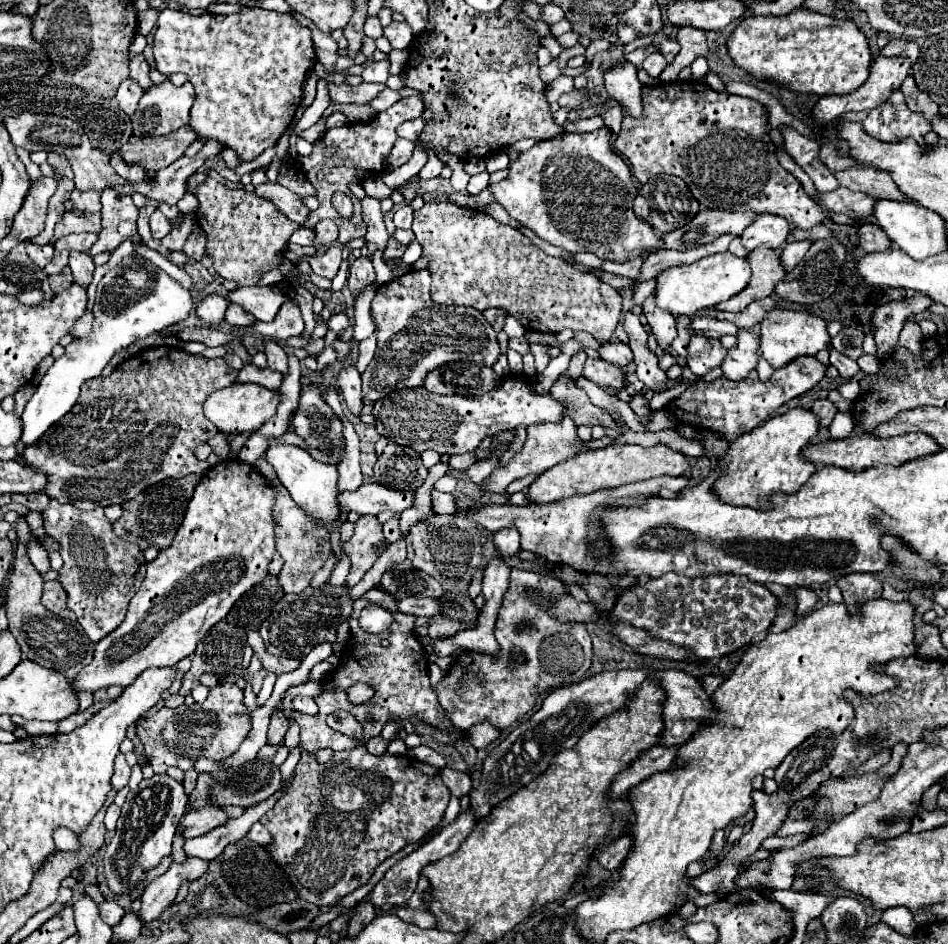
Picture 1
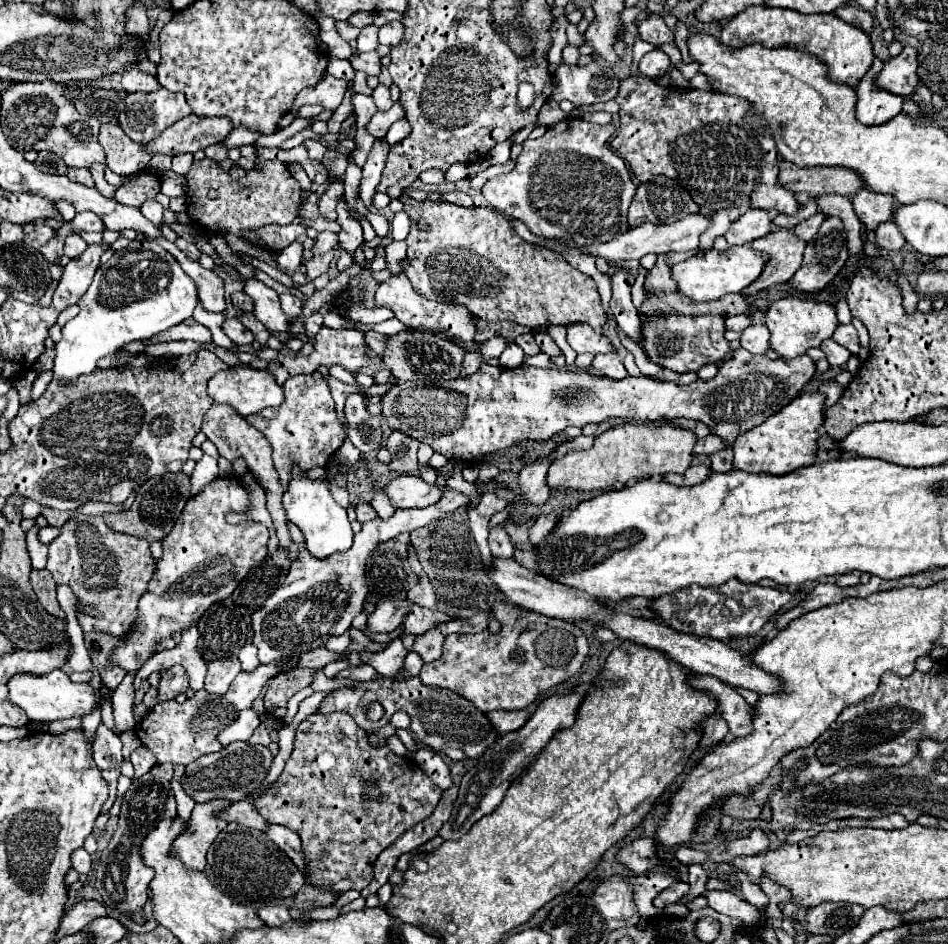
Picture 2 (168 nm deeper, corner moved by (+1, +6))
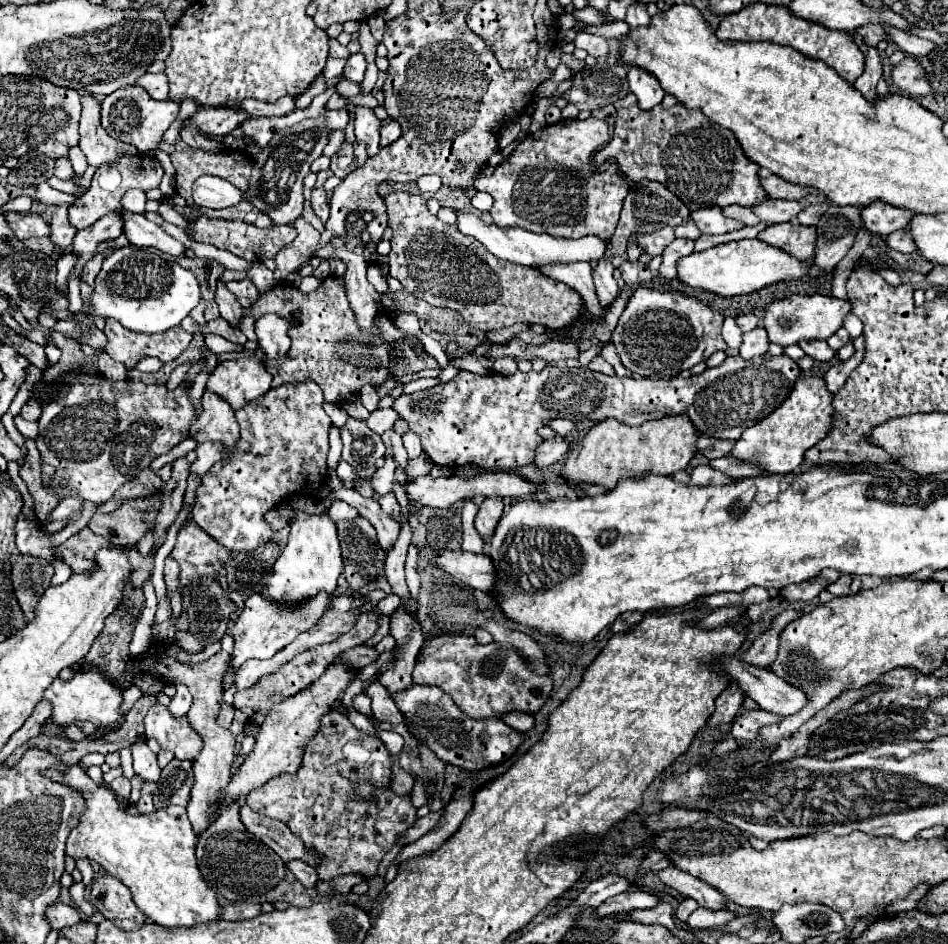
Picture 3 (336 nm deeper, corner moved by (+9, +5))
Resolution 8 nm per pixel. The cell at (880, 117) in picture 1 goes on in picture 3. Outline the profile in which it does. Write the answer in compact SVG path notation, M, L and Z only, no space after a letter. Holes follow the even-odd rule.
M852 32L850 34L852 40L858 44L858 48L864 52L864 58L866 58L866 66L864 66L864 72L862 76L858 76L858 80L852 84L856 90L862 92L862 96L866 100L874 100L876 98L876 84L882 76L882 64L880 64L880 56L878 56L878 50L872 48L872 46L866 46L866 42L860 38L860 34Z

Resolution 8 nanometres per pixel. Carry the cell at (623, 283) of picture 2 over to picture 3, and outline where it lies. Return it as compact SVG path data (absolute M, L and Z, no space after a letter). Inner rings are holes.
M600 258L596 268L592 270L596 294L598 294L598 300L600 300L600 304L604 308L614 302L614 298L616 298L616 294L620 290L614 276L612 276L612 272L614 272L614 266L612 266L612 262L608 262L608 258Z

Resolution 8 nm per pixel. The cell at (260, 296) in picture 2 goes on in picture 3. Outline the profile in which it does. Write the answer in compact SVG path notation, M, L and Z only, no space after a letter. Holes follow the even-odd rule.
M266 314L256 320L258 346L268 358L282 358L290 350L288 328L290 324L276 314Z

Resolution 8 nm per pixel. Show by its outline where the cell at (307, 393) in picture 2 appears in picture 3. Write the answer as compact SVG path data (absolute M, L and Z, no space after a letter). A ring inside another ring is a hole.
M314 382L284 384L278 390L266 392L258 402L250 402L236 412L240 424L240 442L236 442L232 456L220 464L214 464L202 478L202 486L196 490L192 508L192 520L216 542L230 552L250 552L260 544L272 540L272 528L266 522L266 512L276 508L282 500L302 494L316 496L326 484L326 456L328 456L328 428L332 426L328 414L322 408L322 390Z

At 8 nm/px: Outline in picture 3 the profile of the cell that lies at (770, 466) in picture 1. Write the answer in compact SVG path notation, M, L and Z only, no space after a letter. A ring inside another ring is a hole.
M800 376L786 402L782 402L782 406L778 406L774 414L766 416L762 422L748 428L740 436L740 440L736 440L732 456L742 462L764 466L768 474L794 472L802 464L804 452L830 432L832 418L834 418L832 398L834 396L830 394L830 390L826 390L824 378Z

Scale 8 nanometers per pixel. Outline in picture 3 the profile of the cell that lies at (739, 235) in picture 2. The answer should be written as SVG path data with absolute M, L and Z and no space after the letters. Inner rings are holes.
M708 206L690 214L692 222L702 230L702 234L726 234L742 228L742 222L722 216L720 206Z

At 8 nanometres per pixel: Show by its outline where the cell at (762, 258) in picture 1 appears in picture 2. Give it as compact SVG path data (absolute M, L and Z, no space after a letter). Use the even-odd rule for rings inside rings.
M778 229L762 239L752 241L750 247L766 253L770 261L766 263L762 277L758 277L758 281L754 281L754 285L750 285L750 289L746 289L746 293L740 295L756 295L762 289L790 281L802 263L802 253L806 243L798 241L792 231Z

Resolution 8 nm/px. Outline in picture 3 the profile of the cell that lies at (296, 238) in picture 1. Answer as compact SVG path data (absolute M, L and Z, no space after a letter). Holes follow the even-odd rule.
M198 216L194 220L188 220L188 230L186 236L192 238L194 242L204 242L212 244L222 250L230 250L232 254L244 258L244 260L264 260L264 258L274 258L284 246L288 246L294 238L294 226L270 226L270 228L256 228L252 224L240 222L240 220L218 220L218 218L208 218L208 216Z

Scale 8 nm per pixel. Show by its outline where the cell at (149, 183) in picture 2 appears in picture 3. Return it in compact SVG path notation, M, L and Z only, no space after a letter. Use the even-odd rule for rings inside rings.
M122 154L122 158L118 158L118 162L110 162L106 166L100 166L92 178L92 186L88 192L84 192L78 198L78 206L70 206L70 222L72 226L76 226L78 230L88 228L92 222L96 222L98 218L121 209L120 198L124 196L126 190L130 188L140 188L144 192L158 188L160 180L162 180L162 164L154 158L154 156L144 156L144 154Z

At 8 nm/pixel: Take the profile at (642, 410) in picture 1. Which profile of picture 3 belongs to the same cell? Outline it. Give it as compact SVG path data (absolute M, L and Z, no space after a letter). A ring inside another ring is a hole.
M786 354L780 356L758 356L754 360L744 360L742 356L726 358L718 368L706 368L698 376L690 378L670 378L670 380L648 380L648 378L618 378L592 372L590 368L558 368L546 366L542 372L516 372L514 376L478 376L466 370L460 370L450 382L438 384L430 390L414 392L410 396L402 394L394 402L394 410L410 424L410 430L422 438L422 448L426 456L444 468L458 468L464 464L478 464L484 470L512 470L534 460L534 450L542 442L538 428L544 426L550 418L566 418L572 422L582 420L606 420L614 418L622 424L638 426L648 420L658 420L668 414L690 414L690 420L698 432L720 438L720 440L738 440L742 432L756 422L764 420L774 412L792 392L796 378L800 376L798 364Z

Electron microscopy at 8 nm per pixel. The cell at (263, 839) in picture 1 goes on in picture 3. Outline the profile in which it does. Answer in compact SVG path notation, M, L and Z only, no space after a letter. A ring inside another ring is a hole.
M292 860L292 862L288 862L286 866L288 866L288 870L292 870L292 874L296 876L296 880L298 880L302 886L306 886L306 888L316 886L318 874L316 874L316 870L314 870L310 864L300 862L300 860Z

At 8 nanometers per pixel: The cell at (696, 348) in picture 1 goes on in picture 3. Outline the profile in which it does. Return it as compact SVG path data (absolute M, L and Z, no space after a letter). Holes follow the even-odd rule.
M638 288L612 332L612 344L620 362L634 374L644 378L678 376L680 370L690 370L694 364L708 360L714 352L726 350L722 340L724 316L710 306L682 292Z

